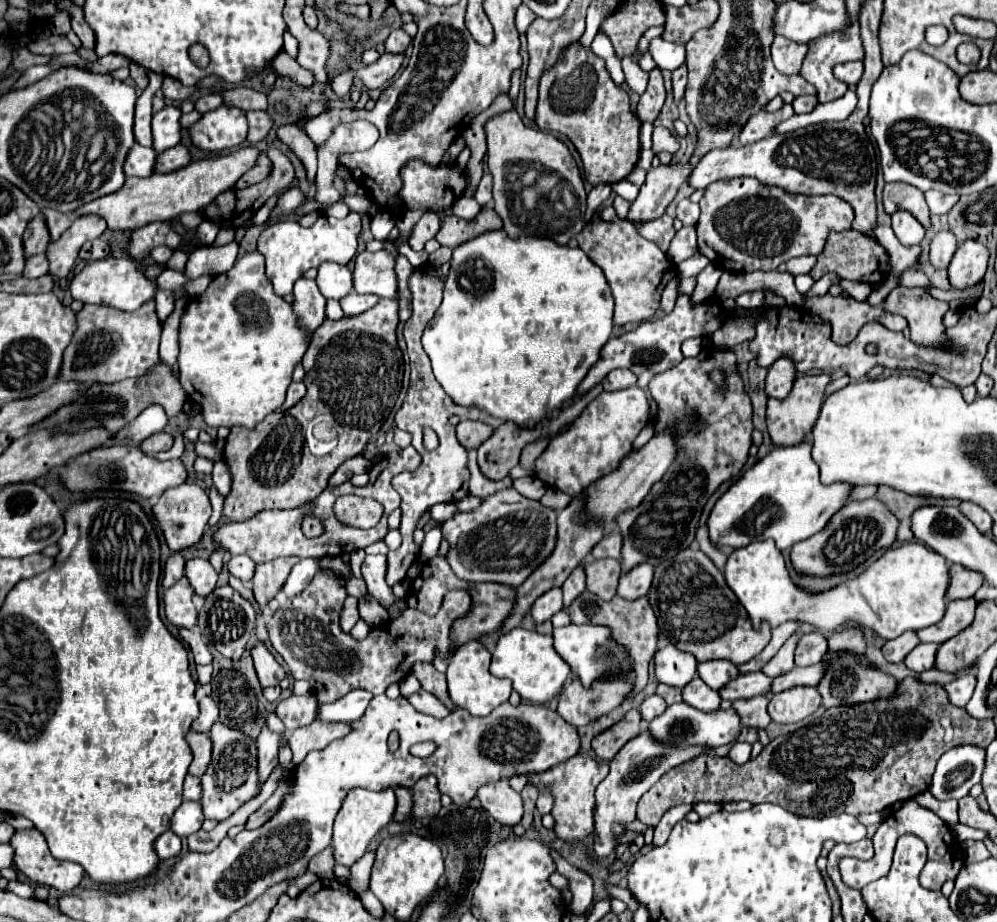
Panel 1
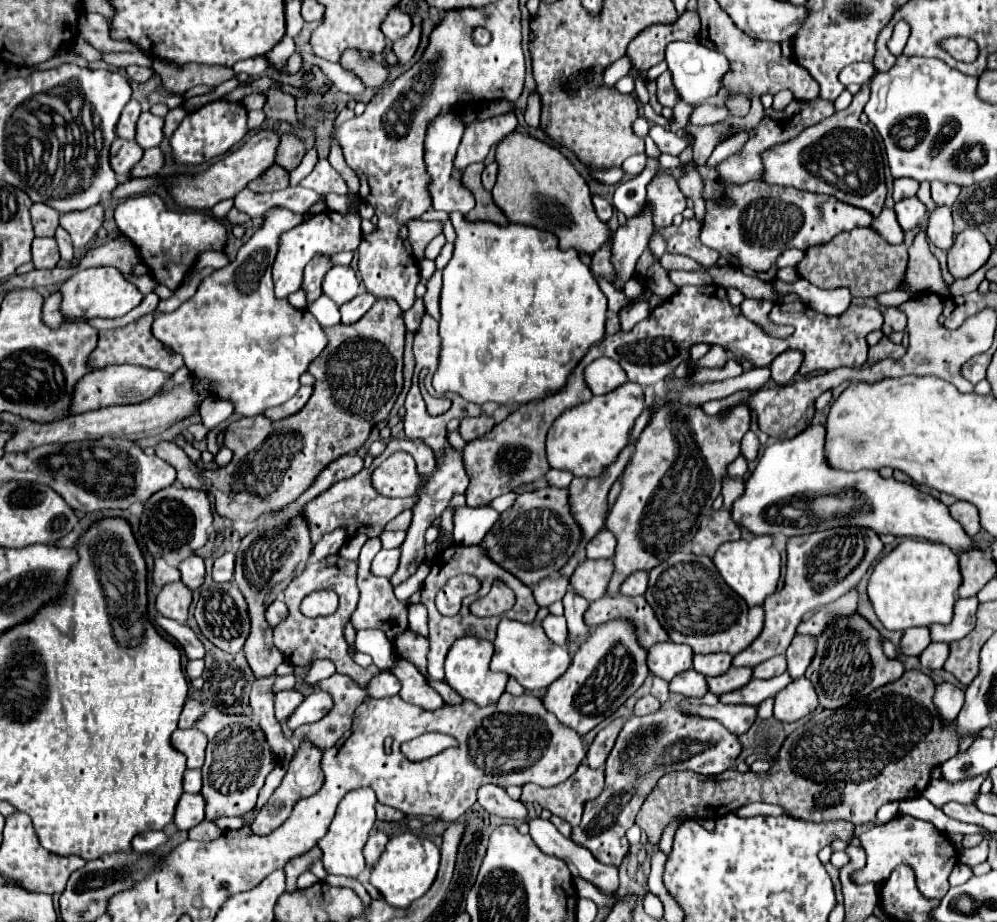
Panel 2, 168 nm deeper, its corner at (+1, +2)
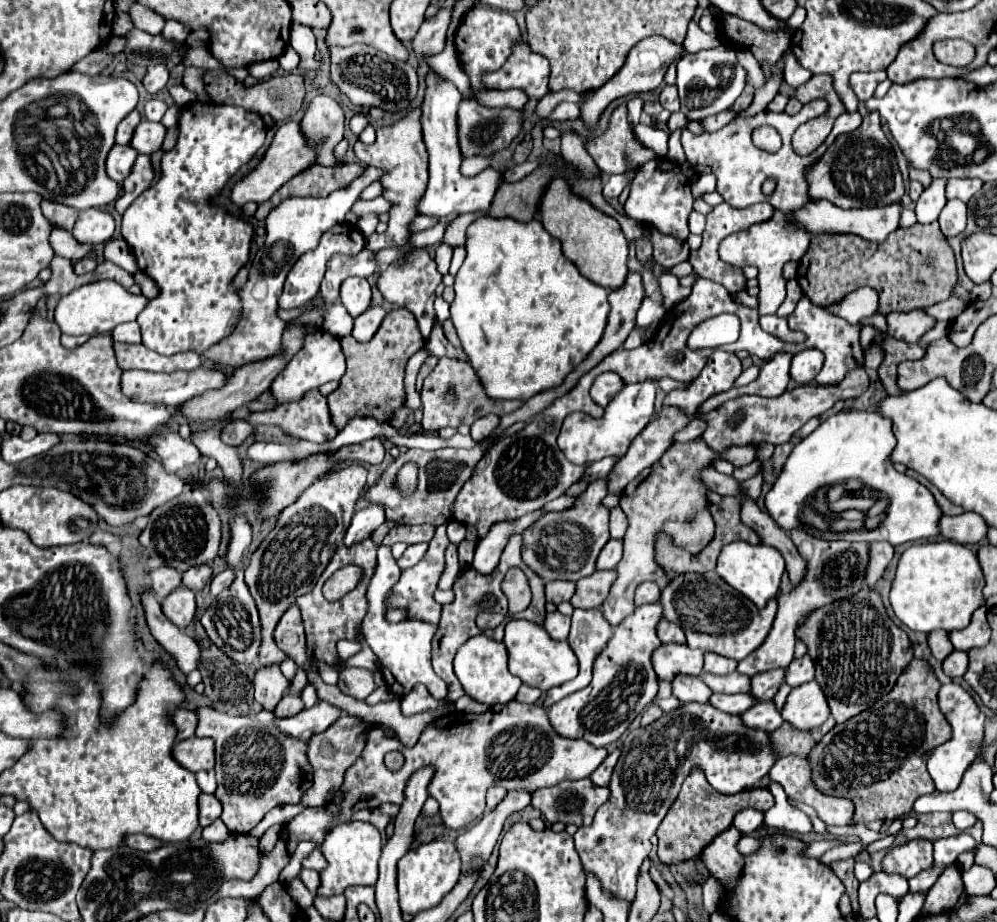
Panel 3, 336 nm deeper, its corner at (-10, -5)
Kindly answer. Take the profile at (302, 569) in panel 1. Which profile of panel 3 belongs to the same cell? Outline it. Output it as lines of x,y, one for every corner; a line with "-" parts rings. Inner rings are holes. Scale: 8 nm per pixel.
366,505
366,507
362,507
352,517
352,523
350,523
350,527
348,527
346,535
344,535
342,545
352,547
352,545
360,543
362,539
368,539
372,535
372,531
378,529
384,521
386,521
386,517
384,517
384,507
382,505

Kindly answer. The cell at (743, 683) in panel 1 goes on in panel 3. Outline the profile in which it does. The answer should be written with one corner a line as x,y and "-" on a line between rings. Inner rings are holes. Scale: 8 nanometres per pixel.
738,671
730,675
708,675
702,673
702,681
714,691
714,693
750,693
752,679
748,675
742,675

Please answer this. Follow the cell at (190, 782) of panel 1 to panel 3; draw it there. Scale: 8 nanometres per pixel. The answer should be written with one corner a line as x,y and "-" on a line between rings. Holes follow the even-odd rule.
198,771
196,773
196,781
200,785
200,789
204,793
214,793
216,791
216,779
214,779
214,771

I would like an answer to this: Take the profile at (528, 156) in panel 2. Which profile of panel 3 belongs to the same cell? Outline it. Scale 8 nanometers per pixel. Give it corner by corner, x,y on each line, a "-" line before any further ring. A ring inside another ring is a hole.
554,177
546,185
542,203
538,203
536,217
550,235
562,241
564,255
572,263
576,263
584,277
606,289
616,289
624,283
628,273
628,239
624,237
614,217
604,215
590,201
578,199
578,195
570,191
570,183
566,183
566,177

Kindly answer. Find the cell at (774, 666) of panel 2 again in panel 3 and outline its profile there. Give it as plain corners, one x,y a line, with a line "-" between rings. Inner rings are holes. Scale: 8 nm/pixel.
772,669
752,677
752,695
758,701
768,701
778,693
778,687
786,679
786,669

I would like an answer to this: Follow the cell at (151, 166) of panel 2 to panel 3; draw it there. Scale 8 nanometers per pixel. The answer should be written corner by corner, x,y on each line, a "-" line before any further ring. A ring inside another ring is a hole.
138,155
134,167
132,167
132,173
124,179
122,183
122,197
118,197
116,201
116,211
120,215
124,215
126,207
130,207
130,203
142,193
146,191
146,187
150,187
154,179
154,167
152,167
152,161
150,161
150,155

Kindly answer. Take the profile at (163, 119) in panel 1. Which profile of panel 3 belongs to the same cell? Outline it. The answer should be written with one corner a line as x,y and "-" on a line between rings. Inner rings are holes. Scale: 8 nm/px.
142,119
142,123
134,131
134,137
132,137
130,145
138,153
152,155
154,151
160,151
162,149
164,135
166,135
166,127
162,123
152,123
148,119

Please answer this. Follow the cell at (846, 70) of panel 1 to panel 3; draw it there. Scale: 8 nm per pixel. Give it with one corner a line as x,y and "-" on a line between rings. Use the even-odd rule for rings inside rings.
874,71
874,73
854,73
850,77
850,85
860,101
868,101
878,87
886,79
886,71

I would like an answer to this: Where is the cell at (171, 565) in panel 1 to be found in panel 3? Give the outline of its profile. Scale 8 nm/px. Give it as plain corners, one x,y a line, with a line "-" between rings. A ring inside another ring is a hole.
158,567
150,571
150,587
158,597
170,595
176,587
182,585
182,573
172,567

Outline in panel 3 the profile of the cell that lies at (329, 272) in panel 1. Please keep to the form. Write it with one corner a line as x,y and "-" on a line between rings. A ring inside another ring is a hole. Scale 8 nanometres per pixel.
350,277
340,287
340,301
352,317
364,313
370,305
370,285
362,277

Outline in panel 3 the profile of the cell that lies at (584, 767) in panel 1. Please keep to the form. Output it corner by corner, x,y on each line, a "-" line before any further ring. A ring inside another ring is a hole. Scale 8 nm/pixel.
590,779
564,781
550,789
536,789
532,805
542,811
546,821
574,823
576,827
590,825
594,813
610,797
608,787
598,787

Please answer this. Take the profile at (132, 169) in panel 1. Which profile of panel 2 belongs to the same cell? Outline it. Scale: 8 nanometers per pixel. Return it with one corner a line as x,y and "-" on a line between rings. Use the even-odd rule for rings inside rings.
115,138
109,148
109,164
119,176
127,176
127,172
131,172
131,168
137,164
137,160
141,160
141,156
143,148
139,148
139,144
133,144
133,140

